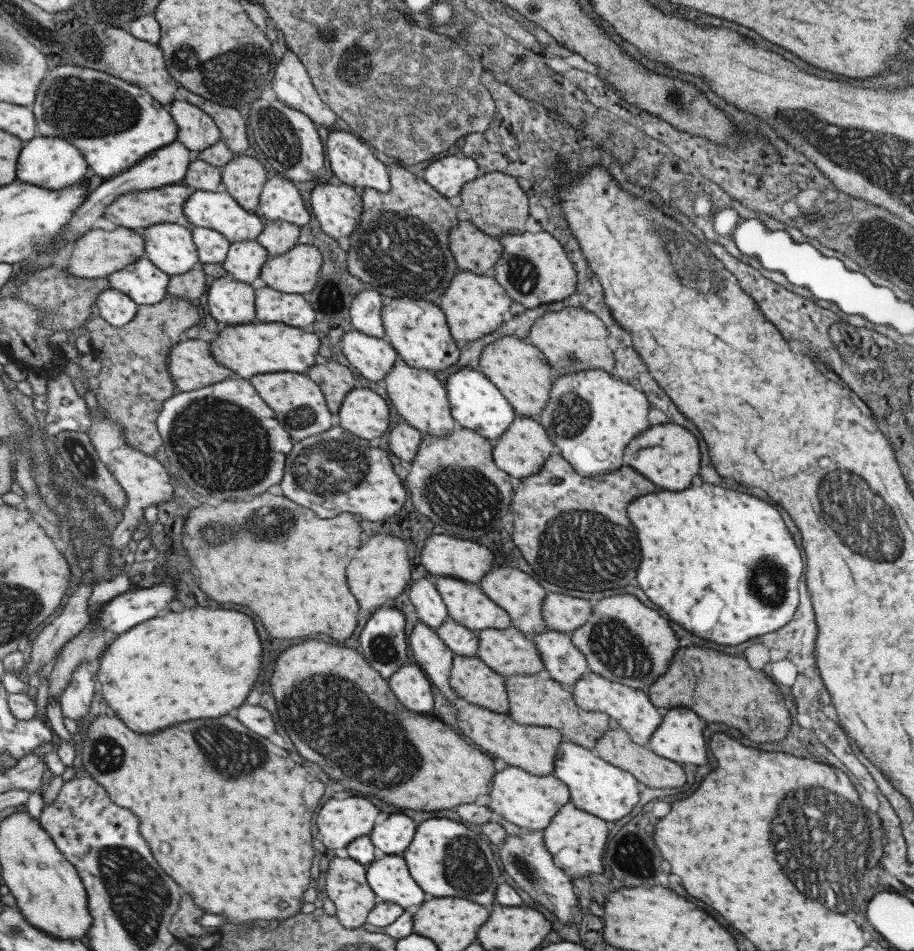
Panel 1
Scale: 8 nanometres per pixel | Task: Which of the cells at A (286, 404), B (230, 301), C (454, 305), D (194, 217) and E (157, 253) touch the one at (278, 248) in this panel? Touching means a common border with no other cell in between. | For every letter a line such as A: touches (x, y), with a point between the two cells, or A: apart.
A: apart
B: apart
C: apart
D: touches (259, 232)
E: apart

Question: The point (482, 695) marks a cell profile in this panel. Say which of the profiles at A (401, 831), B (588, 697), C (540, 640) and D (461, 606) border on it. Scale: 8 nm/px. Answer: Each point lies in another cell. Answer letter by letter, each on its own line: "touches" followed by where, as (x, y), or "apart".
A: apart
B: apart
C: apart
D: apart

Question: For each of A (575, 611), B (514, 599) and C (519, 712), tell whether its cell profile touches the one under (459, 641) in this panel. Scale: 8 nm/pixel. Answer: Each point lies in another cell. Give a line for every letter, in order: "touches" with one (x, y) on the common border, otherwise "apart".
A: apart
B: apart
C: apart

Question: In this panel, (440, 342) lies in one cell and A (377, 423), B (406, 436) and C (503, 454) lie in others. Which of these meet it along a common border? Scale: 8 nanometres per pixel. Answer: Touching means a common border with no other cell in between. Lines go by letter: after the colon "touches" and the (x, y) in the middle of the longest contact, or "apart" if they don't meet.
A: apart
B: apart
C: apart

